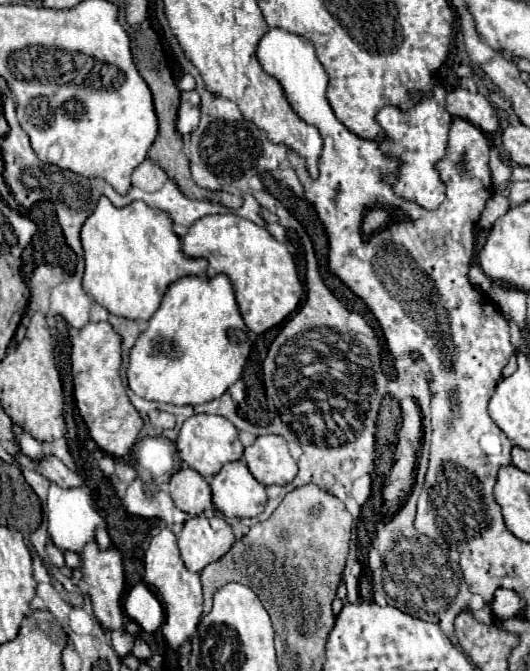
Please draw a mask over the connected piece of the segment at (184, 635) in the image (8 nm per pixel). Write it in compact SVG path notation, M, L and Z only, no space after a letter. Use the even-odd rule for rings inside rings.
M162 529L150 541L150 547L148 547L146 559L144 559L144 579L156 591L160 601L164 603L166 621L162 625L162 635L166 637L166 641L172 649L178 649L194 633L194 629L202 617L204 597L202 597L200 573L194 573L184 565L184 561L180 557L180 549L178 549L178 539L170 529Z

